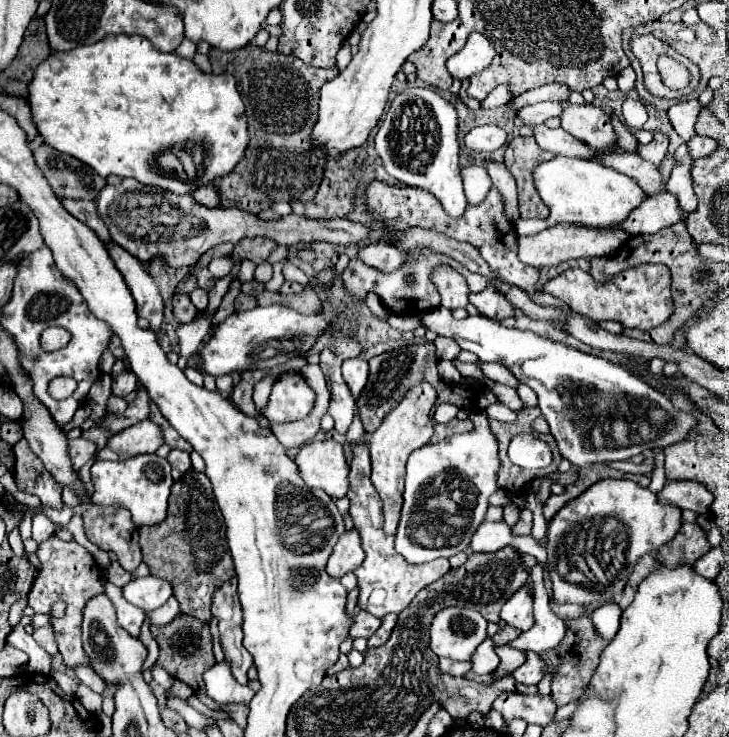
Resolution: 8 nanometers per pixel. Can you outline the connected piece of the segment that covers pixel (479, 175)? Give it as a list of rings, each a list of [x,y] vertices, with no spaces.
[[[463,167],[461,169],[463,185],[465,185],[465,195],[471,205],[483,203],[483,197],[487,197],[487,191],[491,191],[493,183],[491,177],[483,167]]]

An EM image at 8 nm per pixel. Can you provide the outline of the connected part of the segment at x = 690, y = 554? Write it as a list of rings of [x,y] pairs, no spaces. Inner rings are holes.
[[[683,523],[681,531],[675,539],[663,547],[657,555],[657,561],[665,567],[679,567],[679,565],[693,565],[699,557],[703,557],[711,545],[705,539],[705,531],[695,523]]]

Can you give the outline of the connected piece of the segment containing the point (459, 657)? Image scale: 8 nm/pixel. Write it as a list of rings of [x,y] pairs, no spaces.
[[[447,607],[439,611],[429,629],[429,647],[437,657],[447,657],[453,661],[469,661],[477,645],[487,637],[487,621],[479,611],[463,607]]]

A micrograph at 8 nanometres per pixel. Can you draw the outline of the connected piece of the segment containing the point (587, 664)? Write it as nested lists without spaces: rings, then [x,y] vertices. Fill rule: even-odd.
[[[587,607],[587,611],[579,619],[565,621],[567,631],[565,631],[563,641],[555,649],[539,653],[539,657],[545,661],[543,675],[555,673],[553,681],[551,681],[551,697],[553,697],[557,707],[567,705],[567,703],[571,703],[571,701],[575,701],[579,697],[583,687],[589,683],[593,671],[597,669],[599,655],[607,645],[607,643],[603,643],[603,639],[599,639],[599,633],[595,631],[595,627],[591,623],[591,613],[593,613],[593,607]]]

